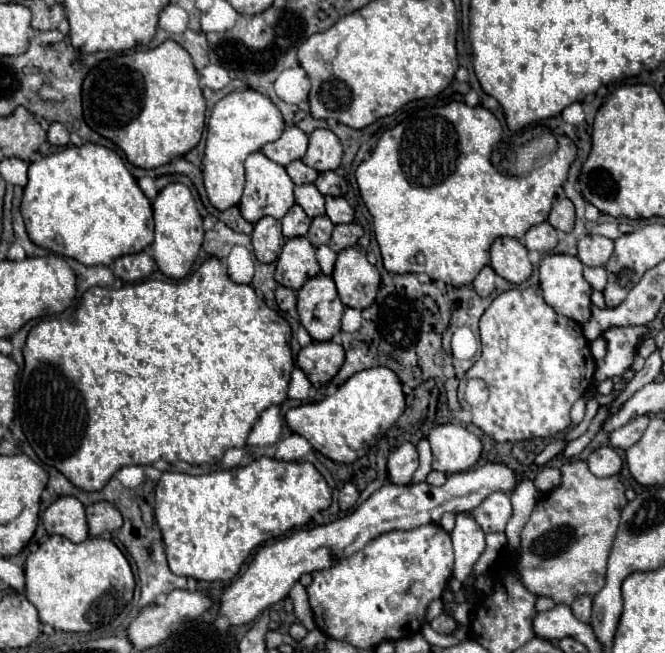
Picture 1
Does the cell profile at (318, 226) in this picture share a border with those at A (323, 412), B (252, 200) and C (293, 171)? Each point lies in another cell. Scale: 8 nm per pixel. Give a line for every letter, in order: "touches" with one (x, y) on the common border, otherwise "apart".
A: apart
B: apart
C: apart

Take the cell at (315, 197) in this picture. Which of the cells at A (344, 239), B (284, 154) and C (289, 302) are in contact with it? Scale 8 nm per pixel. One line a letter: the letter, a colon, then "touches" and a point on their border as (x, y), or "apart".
A: apart
B: apart
C: apart

